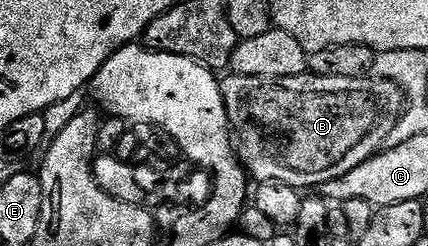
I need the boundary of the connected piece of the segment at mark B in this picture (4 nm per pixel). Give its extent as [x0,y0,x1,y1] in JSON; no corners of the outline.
[221,73,406,191]

